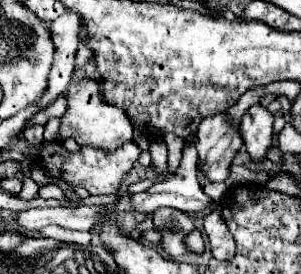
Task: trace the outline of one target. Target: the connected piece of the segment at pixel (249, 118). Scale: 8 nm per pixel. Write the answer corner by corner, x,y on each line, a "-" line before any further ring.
251,105
245,115
241,117
239,131
245,141
245,147
249,151
251,161
263,161
267,155
267,149
273,143
273,113
261,105

